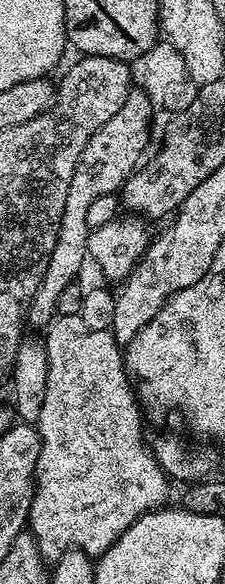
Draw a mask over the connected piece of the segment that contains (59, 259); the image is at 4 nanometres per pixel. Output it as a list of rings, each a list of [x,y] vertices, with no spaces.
[[[134,88],[126,96],[126,104],[86,140],[86,148],[82,148],[82,156],[74,168],[74,180],[70,180],[70,192],[66,192],[66,208],[62,208],[62,224],[58,224],[58,240],[54,244],[54,252],[50,252],[50,264],[46,264],[46,276],[42,276],[42,284],[38,284],[38,292],[28,305],[27,325],[43,331],[57,317],[58,299],[62,292],[81,276],[80,269],[84,261],[89,261],[88,241],[94,229],[88,223],[88,213],[95,202],[108,198],[123,187],[124,181],[135,174],[145,157],[144,149],[148,146],[148,133],[152,130],[152,112],[154,105],[143,89]]]

